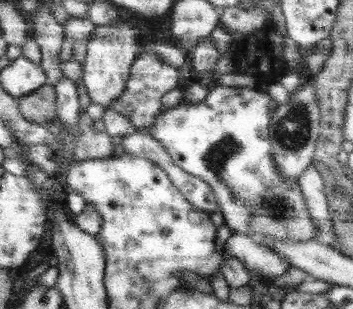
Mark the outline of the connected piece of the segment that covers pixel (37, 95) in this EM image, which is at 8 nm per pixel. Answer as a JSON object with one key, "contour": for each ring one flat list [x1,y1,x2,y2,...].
{"contour":[[43,85,35,92,21,96,17,107,19,113,31,123,45,126,57,120,56,92,53,86]]}

